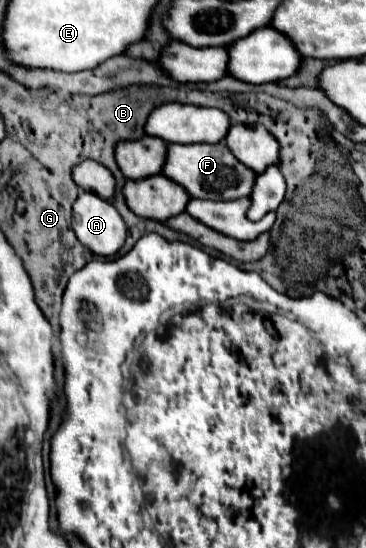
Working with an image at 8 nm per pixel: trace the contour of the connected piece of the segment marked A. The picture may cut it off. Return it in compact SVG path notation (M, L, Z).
M82 191L74 203L72 229L96 255L114 255L126 241L126 223L116 207L90 191Z

